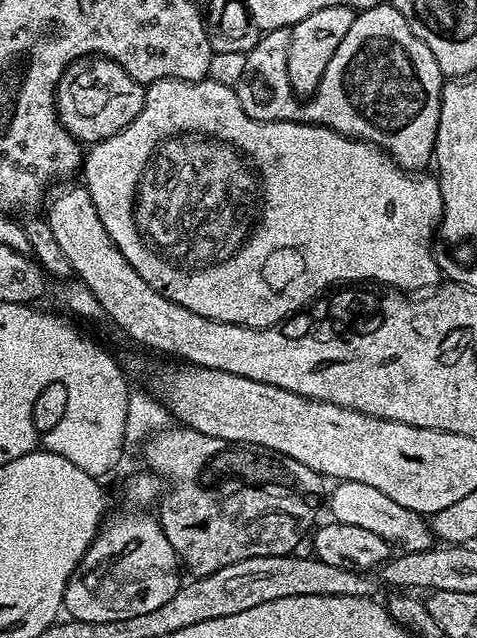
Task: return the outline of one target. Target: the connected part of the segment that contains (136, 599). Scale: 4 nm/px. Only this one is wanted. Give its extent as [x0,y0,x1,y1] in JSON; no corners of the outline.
[63,514,181,622]

